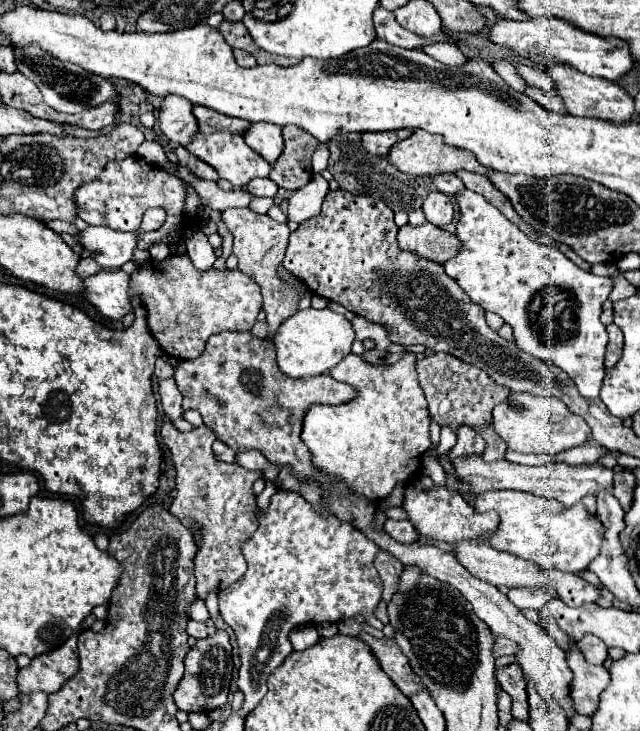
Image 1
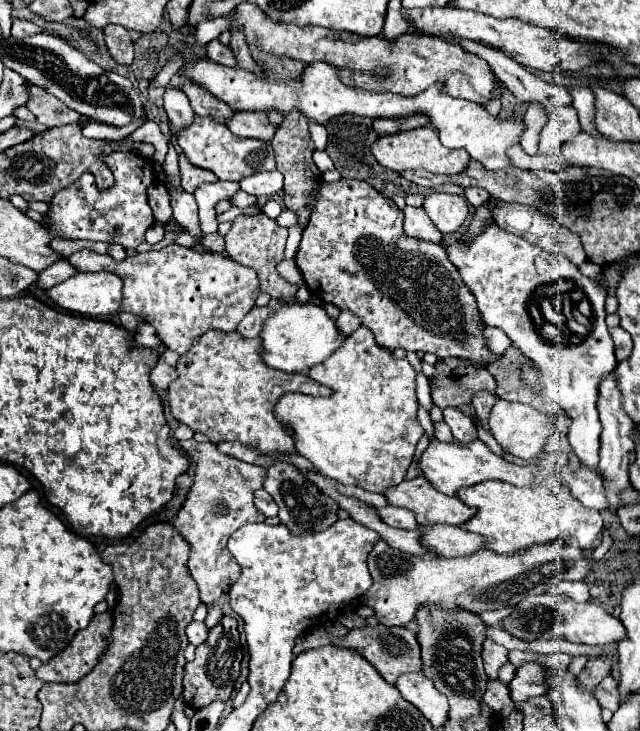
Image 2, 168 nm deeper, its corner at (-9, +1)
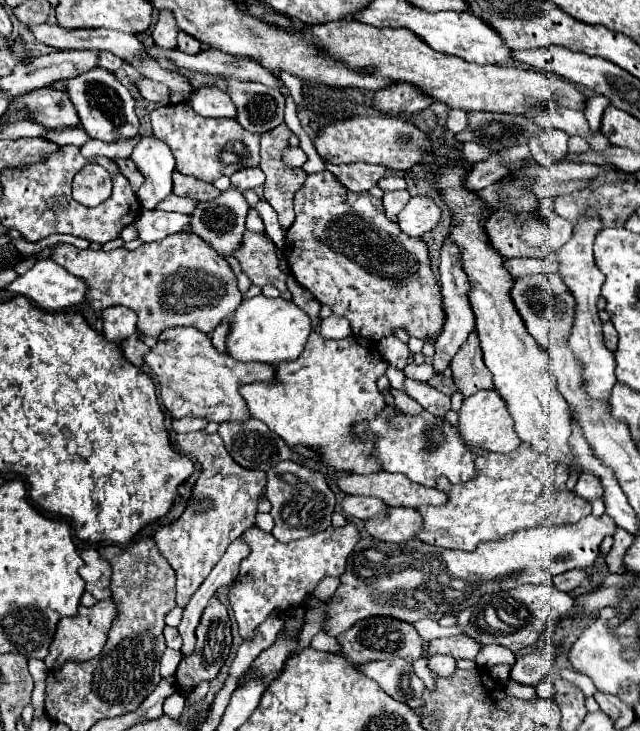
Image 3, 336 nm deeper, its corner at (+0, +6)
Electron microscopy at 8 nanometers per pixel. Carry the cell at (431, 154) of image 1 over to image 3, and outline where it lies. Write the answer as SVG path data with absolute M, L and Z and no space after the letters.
M354 116L346 122L336 122L324 128L324 132L314 140L314 146L318 154L332 164L364 162L384 164L392 170L408 170L414 164L418 164L424 158L424 154L434 150L430 136L424 130L420 130L414 122L390 116Z

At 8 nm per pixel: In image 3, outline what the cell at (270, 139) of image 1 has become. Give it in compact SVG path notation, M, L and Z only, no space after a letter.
M204 86L190 98L192 108L206 118L236 118L236 106L226 92L216 86Z

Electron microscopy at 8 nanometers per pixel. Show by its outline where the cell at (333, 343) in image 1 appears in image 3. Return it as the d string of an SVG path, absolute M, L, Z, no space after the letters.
M256 296L250 300L244 300L240 308L232 316L232 330L226 340L226 350L232 358L240 362L290 362L296 360L304 346L308 336L312 334L312 320L310 316L300 310L292 300L284 298L266 298Z

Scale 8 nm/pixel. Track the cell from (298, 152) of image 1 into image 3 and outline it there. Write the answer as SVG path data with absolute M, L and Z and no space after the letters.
M282 122L280 126L276 126L272 132L262 134L260 140L260 168L266 174L266 184L264 184L264 200L268 200L272 204L272 208L278 212L278 220L282 230L288 230L294 222L294 194L298 192L300 186L304 186L308 174L302 168L292 168L288 164L284 164L282 160L282 152L290 146L290 136L292 130L288 128L286 122Z

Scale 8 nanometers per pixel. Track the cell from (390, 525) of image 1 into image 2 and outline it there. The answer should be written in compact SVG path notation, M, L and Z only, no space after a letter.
M379 507L377 515L391 527L399 527L399 529L415 529L417 521L415 515L411 515L411 511L407 509L399 509L399 507Z

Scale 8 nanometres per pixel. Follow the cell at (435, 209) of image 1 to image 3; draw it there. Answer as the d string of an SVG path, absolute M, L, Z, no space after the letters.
M414 196L398 216L398 226L410 236L422 236L438 226L442 208L428 196Z

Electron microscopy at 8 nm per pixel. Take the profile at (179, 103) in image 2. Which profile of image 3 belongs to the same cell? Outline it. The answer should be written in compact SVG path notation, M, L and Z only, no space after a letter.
M142 78L142 80L138 80L138 90L140 90L142 98L152 100L156 104L164 106L170 102L170 90L160 82L150 82L148 78Z

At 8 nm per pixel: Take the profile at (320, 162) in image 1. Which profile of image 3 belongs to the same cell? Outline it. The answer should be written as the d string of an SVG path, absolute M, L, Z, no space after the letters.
M280 72L280 74L282 74L282 80L284 80L284 84L288 86L288 90L290 90L290 94L292 94L292 98L294 98L294 102L296 102L296 104L304 102L302 80L300 80L300 78L294 78L294 76L292 76L292 74L288 74L288 72Z

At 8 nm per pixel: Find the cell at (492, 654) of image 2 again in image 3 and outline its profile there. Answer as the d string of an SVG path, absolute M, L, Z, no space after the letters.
M466 634L452 636L452 638L438 638L438 640L428 642L428 654L450 654L456 660L460 658L474 660L480 650L482 648L478 646L478 642L474 642L474 638L466 638Z

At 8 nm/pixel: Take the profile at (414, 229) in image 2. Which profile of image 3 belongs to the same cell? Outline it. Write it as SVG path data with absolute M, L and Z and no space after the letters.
M396 190L396 192L386 192L386 196L382 198L384 202L384 210L386 216L396 222L398 214L402 212L402 206L406 206L406 202L410 200L410 192L408 190Z

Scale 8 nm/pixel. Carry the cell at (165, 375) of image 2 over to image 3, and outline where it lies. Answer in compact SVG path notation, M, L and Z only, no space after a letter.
M136 334L122 342L122 352L124 352L124 356L126 356L134 366L146 370L146 366L144 366L144 364L146 364L146 362L144 362L144 356L150 352L150 348L148 348L142 340L138 340Z

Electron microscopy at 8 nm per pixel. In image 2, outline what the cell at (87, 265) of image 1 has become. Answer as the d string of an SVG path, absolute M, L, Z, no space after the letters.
M65 259L53 263L51 267L39 271L37 275L37 285L47 285L47 287L53 287L55 283L61 283L63 279L67 279L71 273L75 273L75 267L65 267Z

